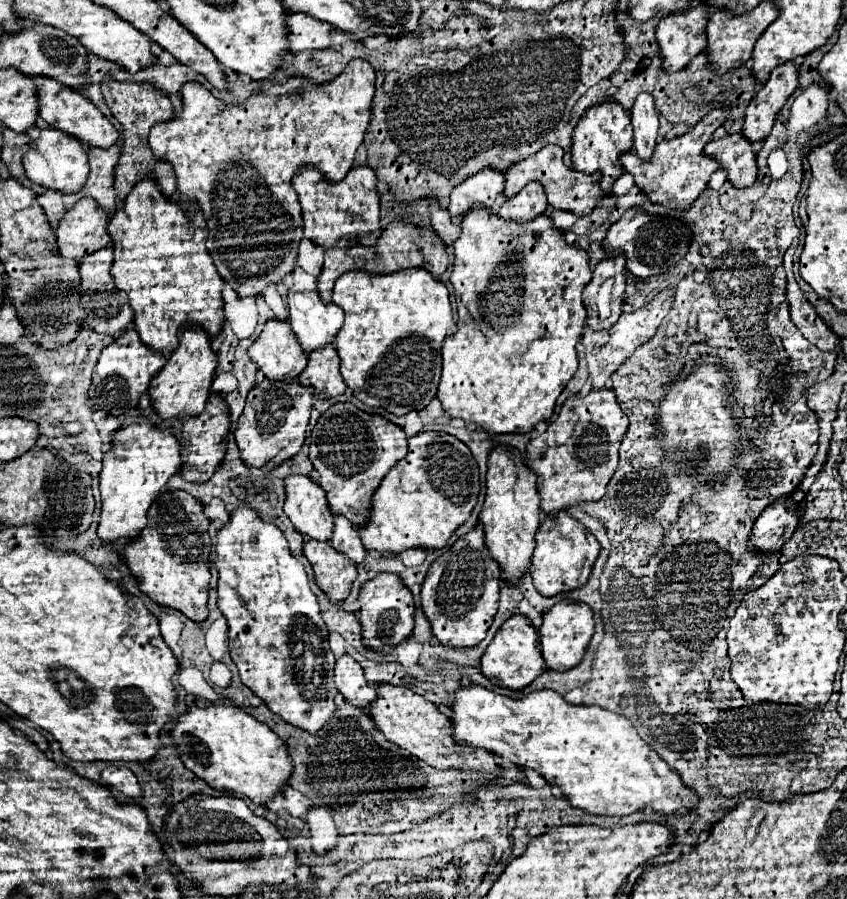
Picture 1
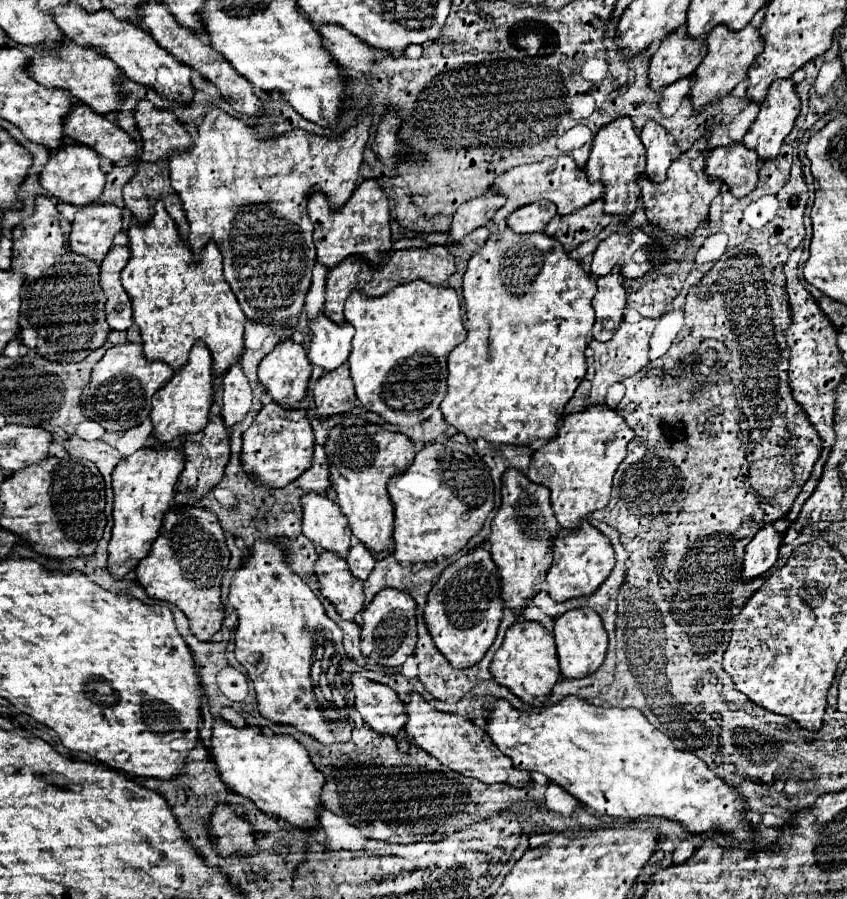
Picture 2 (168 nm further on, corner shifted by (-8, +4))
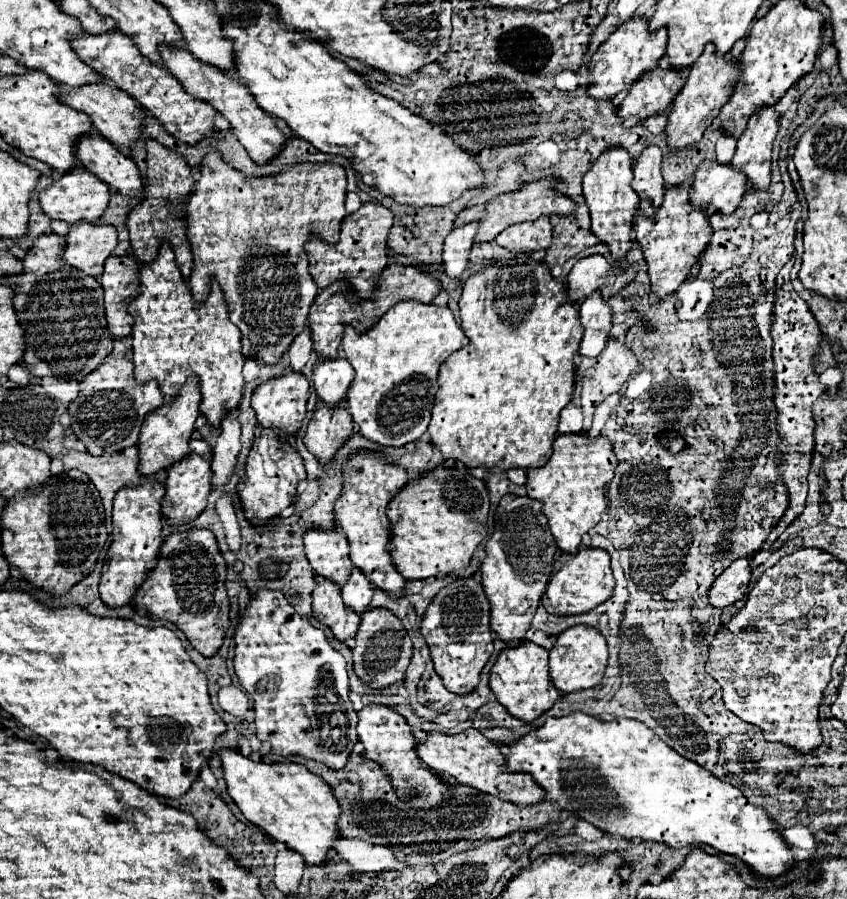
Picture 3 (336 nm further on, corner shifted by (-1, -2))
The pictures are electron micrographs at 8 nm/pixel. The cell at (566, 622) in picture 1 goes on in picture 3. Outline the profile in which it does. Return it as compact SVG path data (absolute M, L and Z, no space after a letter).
M572 626L556 638L556 646L550 650L550 678L552 684L562 692L578 692L598 686L608 664L606 638L590 626Z

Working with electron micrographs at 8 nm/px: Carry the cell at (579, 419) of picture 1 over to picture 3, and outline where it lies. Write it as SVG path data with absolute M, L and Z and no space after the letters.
M566 434L558 436L552 444L552 458L542 468L530 468L526 490L528 496L542 502L542 514L548 518L550 532L556 546L562 552L576 554L582 536L594 528L608 508L606 488L612 482L616 456L612 444L604 438L588 438L586 434Z

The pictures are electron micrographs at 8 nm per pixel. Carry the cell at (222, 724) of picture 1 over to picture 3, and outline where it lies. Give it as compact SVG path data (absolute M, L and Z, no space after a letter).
M222 750L220 758L228 794L248 822L258 826L276 842L282 842L290 850L302 854L308 866L324 864L328 860L328 852L334 850L334 842L340 836L336 826L340 806L332 788L322 778L300 764L252 762L236 750Z

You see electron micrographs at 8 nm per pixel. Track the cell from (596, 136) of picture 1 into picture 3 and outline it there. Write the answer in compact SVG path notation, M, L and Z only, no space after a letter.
M624 148L606 150L594 166L584 174L584 198L592 214L590 230L608 244L614 260L624 260L626 252L632 248L632 226L638 210L638 194L632 190L632 158Z

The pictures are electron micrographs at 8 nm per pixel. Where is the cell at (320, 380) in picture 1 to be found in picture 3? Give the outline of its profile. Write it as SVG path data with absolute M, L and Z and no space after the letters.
M318 402L312 420L308 422L308 430L304 436L304 444L320 462L322 468L326 468L336 452L344 446L344 442L352 434L352 418L344 404L338 404L336 410L328 408L324 402Z

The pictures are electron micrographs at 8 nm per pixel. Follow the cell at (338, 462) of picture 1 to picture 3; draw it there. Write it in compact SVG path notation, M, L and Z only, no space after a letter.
M358 452L346 462L344 492L336 502L336 524L346 532L352 564L376 588L388 592L390 596L402 596L406 580L398 574L390 558L390 520L386 516L386 508L408 480L408 472L396 464L390 464L388 456L382 456L380 452Z

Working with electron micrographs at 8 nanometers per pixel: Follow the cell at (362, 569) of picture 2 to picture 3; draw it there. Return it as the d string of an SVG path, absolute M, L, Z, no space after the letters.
M354 568L348 584L342 588L342 598L344 598L344 604L350 606L350 610L354 610L356 614L362 614L368 610L372 602L372 592L374 588L368 582L368 578L358 568Z

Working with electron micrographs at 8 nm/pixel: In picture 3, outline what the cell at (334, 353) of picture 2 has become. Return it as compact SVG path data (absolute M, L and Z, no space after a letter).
M342 356L338 360L322 360L314 366L312 382L316 394L330 408L346 400L352 380L354 380L354 368Z

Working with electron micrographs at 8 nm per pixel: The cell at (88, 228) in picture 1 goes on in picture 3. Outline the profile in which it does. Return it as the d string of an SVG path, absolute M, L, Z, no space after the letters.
M76 222L74 226L70 226L70 232L66 236L64 260L88 276L100 278L104 262L114 252L116 244L118 240L114 226Z

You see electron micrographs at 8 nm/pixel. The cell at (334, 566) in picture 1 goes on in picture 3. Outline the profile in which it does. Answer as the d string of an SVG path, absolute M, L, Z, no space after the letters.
M322 580L320 584L316 584L312 600L312 616L318 622L326 624L340 642L356 636L360 616L342 602L340 588L336 584L332 584L330 580Z

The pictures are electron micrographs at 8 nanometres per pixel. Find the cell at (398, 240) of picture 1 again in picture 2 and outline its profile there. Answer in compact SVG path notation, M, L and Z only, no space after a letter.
M421 236L399 238L399 240L395 240L393 252L391 252L387 264L381 264L375 268L361 256L349 256L341 264L331 268L329 276L327 276L327 300L325 300L323 310L331 320L341 322L343 320L343 304L345 304L349 292L355 288L361 288L369 296L381 296L381 294L389 292L391 288L405 284L405 282L411 282L411 280L417 280L417 278L439 286L453 272L455 272L455 256L449 254L445 246L429 246Z

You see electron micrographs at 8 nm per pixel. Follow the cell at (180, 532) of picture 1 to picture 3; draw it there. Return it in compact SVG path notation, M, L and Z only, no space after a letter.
M210 530L176 532L166 538L156 568L134 596L134 606L144 610L152 620L168 620L176 624L188 642L202 654L214 656L224 642L230 626L230 600L226 594L226 562L216 546Z

